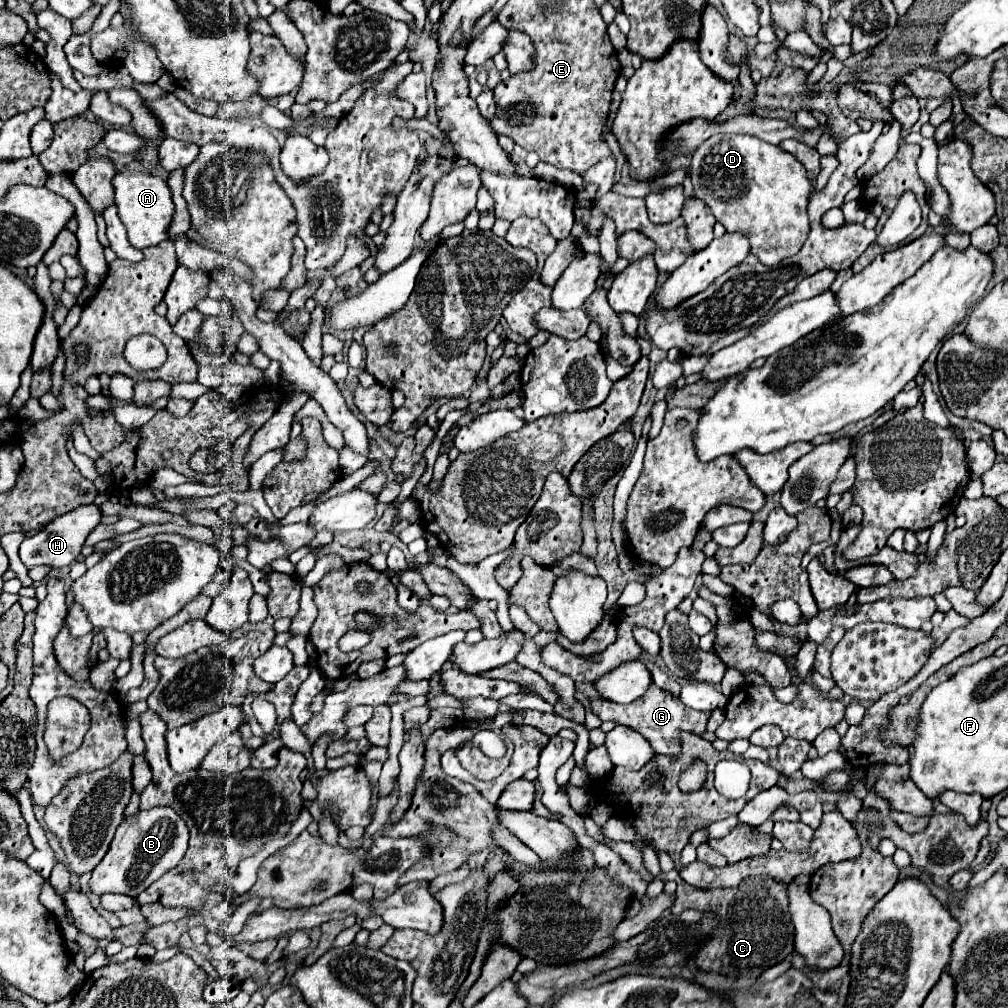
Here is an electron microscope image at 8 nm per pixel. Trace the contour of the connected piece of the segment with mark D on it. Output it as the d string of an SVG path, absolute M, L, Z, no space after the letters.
M715 134L697 148L691 162L691 180L695 198L711 208L715 220L723 224L727 232L741 232L749 236L749 254L757 256L761 264L779 264L781 260L795 256L801 250L801 244L805 244L809 234L807 202L813 186L803 164L779 146L749 134Z

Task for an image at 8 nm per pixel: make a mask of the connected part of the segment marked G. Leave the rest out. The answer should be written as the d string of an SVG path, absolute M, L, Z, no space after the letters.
M649 686L645 696L637 698L631 704L615 704L609 700L601 700L601 698L593 698L591 700L591 710L595 716L599 716L601 722L615 722L615 724L623 724L629 726L633 730L637 730L639 734L643 734L651 744L653 750L657 754L663 756L679 756L681 752L681 732L693 732L693 734L703 734L707 720L709 720L709 712L697 712L693 708L685 708L685 704L681 704L681 700L677 696L671 696L669 692L657 688L657 686Z

